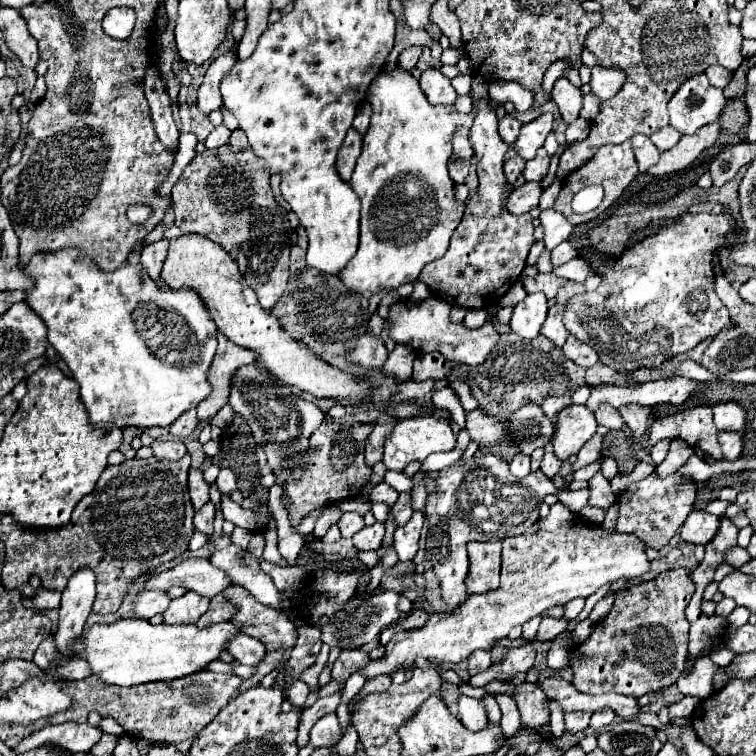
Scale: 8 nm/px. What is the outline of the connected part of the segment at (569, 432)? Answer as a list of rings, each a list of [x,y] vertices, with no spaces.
[[[568,406],[558,414],[558,422],[556,422],[556,432],[554,432],[554,440],[552,440],[552,448],[554,454],[560,460],[568,460],[572,454],[578,454],[580,448],[596,434],[596,418],[594,414],[586,408],[586,406]]]

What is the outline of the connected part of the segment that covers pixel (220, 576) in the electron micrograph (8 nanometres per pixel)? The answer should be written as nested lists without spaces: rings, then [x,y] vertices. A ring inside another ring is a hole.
[[[188,558],[172,570],[152,574],[152,578],[146,582],[146,590],[170,590],[172,586],[184,586],[202,596],[214,598],[232,586],[232,580],[224,570],[212,566],[210,560]]]

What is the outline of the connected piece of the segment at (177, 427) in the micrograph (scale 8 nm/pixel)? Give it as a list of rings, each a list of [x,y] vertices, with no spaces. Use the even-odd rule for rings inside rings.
[[[188,410],[170,426],[170,434],[172,436],[190,436],[196,430],[196,426],[198,426],[196,410]]]

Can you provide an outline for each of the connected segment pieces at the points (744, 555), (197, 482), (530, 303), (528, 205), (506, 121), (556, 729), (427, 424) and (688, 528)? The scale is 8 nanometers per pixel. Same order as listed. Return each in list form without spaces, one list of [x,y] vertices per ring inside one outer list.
[[[736,546],[732,552],[728,552],[728,558],[726,558],[726,562],[732,564],[734,568],[744,566],[748,560],[750,560],[750,554],[744,548],[740,548],[740,546]]]
[[[190,468],[188,488],[190,488],[190,498],[192,498],[192,504],[194,504],[194,510],[200,510],[204,504],[210,502],[210,484],[204,480],[202,470]]]
[[[540,292],[528,294],[522,302],[518,302],[514,306],[514,314],[510,320],[512,332],[524,340],[532,340],[532,338],[540,336],[540,326],[544,324],[544,318],[548,312],[546,302],[548,300]]]
[[[526,182],[520,188],[514,188],[514,192],[508,198],[508,210],[512,214],[526,214],[532,208],[538,206],[538,200],[542,196],[542,186],[538,182]]]
[[[506,114],[502,120],[500,120],[500,124],[498,124],[498,134],[500,134],[500,138],[506,142],[506,144],[512,144],[512,142],[516,142],[516,138],[518,138],[518,132],[520,132],[520,122],[518,120],[514,120],[510,114]]]
[[[550,702],[550,732],[554,738],[560,738],[564,734],[564,714],[560,712],[558,702]]]
[[[432,416],[408,418],[394,424],[394,432],[384,444],[384,464],[388,470],[404,472],[404,468],[414,460],[424,462],[432,452],[450,452],[454,448],[456,448],[456,434],[450,428],[450,420],[436,420]]]
[[[692,510],[682,526],[682,540],[690,542],[690,544],[702,544],[706,546],[714,536],[716,530],[720,528],[720,518],[700,512],[700,510]]]

